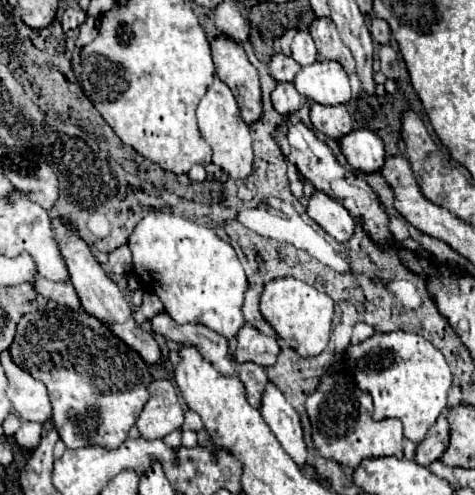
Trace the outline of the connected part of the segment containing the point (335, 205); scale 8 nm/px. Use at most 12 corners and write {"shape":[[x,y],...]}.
{"shape":[[316,191],[308,215],[332,239],[346,243],[356,219],[342,203]]}

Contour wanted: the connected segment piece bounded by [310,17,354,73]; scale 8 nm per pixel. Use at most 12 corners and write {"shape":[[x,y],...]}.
{"shape":[[316,17],[310,35],[318,61],[338,61],[348,73],[354,57],[330,17]]}

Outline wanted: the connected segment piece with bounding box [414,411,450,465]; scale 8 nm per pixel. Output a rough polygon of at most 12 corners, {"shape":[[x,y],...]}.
{"shape":[[446,411],[416,447],[414,461],[428,465],[444,455],[450,443]]}

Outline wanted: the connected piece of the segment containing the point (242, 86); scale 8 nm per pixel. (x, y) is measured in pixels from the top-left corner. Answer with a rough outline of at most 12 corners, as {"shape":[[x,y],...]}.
{"shape":[[210,39],[218,77],[250,125],[262,113],[258,71],[240,43]]}

